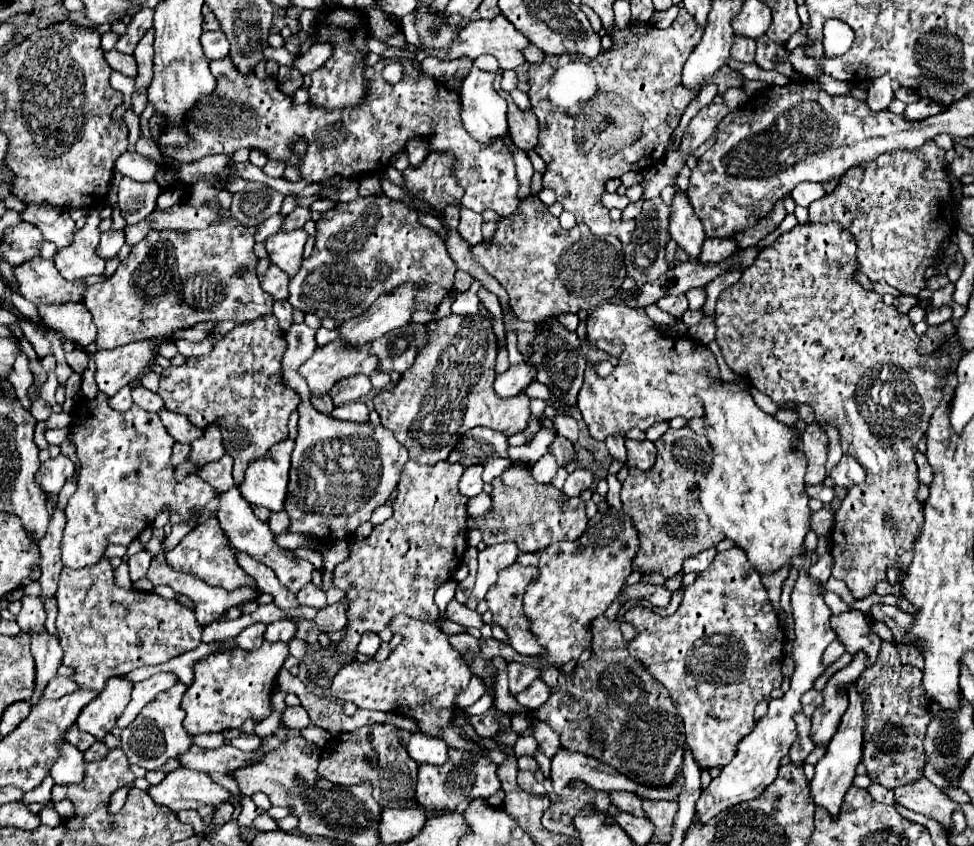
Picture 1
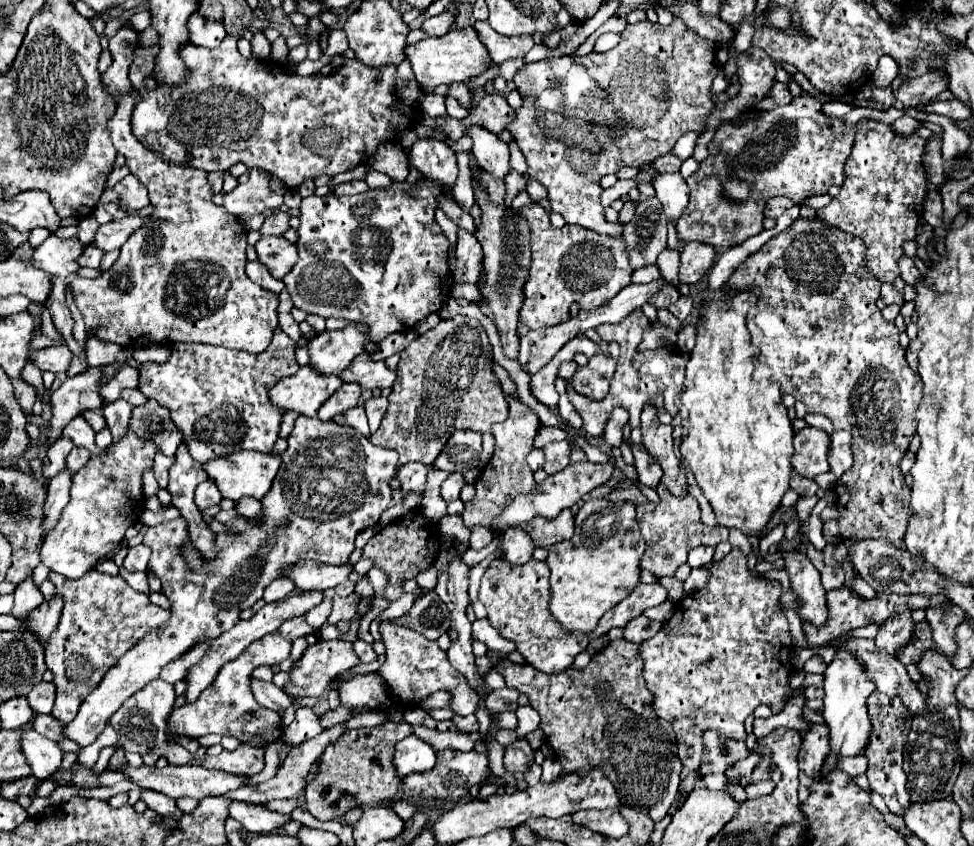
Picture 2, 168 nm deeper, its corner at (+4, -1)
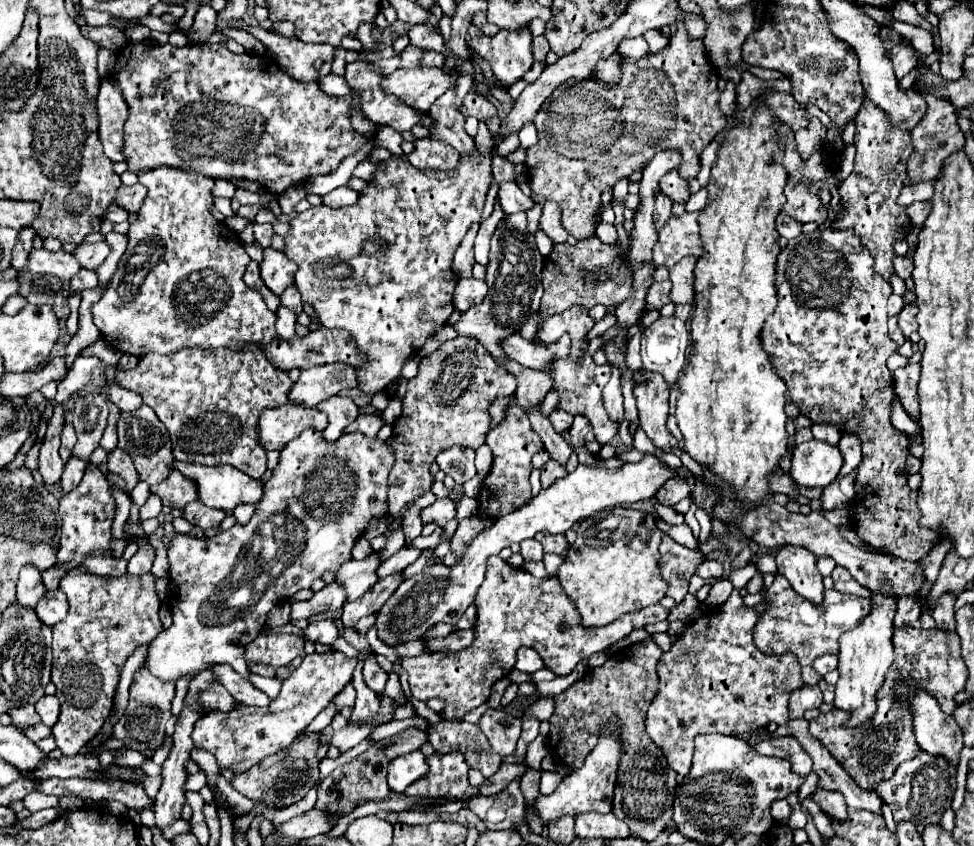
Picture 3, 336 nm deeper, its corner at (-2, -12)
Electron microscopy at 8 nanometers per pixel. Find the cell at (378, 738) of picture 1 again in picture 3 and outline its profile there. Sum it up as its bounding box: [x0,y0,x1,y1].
[316,728,428,818]

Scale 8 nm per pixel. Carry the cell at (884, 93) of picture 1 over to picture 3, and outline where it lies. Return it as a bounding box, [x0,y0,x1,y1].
[890,42,916,80]

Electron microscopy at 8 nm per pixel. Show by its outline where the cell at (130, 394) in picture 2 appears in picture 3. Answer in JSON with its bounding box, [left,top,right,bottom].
[110,386,142,412]

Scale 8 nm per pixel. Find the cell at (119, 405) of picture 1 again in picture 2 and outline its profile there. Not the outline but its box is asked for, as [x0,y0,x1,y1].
[104,399,132,441]

